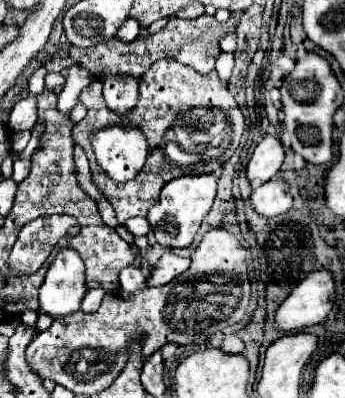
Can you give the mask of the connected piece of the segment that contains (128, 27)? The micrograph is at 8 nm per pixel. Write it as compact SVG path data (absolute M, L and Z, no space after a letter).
M127 19L121 27L121 31L115 35L115 39L123 41L123 43L129 43L133 39L139 37L139 23L133 23L133 19Z

